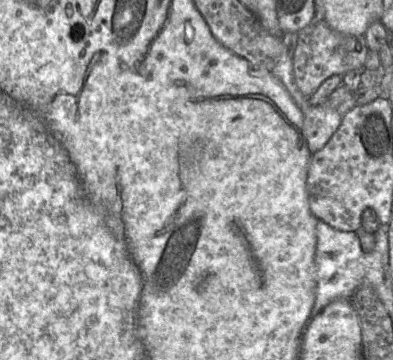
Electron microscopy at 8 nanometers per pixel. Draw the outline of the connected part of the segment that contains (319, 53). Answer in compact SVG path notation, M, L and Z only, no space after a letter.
M324 20L309 25L299 31L293 57L295 83L303 95L309 98L327 78L355 69L364 69L368 51L364 35L340 33Z

